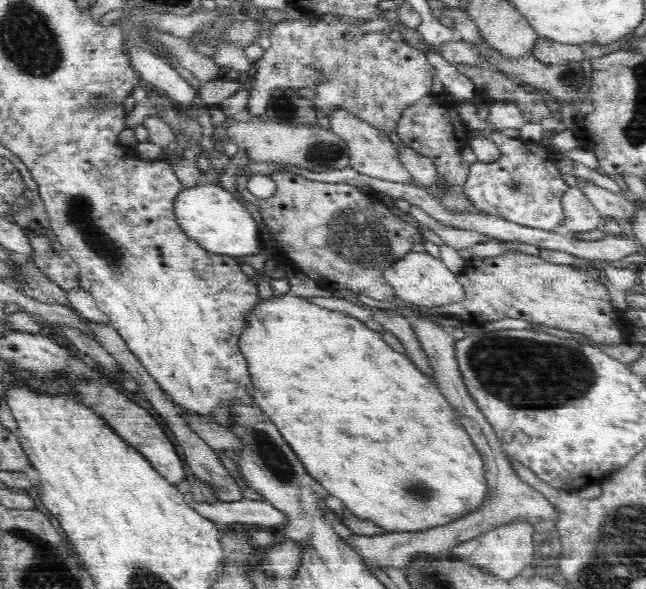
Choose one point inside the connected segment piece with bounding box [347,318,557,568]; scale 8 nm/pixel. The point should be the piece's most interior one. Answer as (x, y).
(508, 498)

